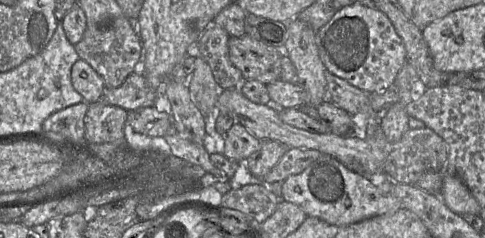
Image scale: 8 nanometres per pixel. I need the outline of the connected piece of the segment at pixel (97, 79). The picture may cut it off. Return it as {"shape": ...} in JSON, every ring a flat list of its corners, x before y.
{"shape":[[79,59,71,68,71,82,84,102,98,102,104,90,102,77,84,60]]}

